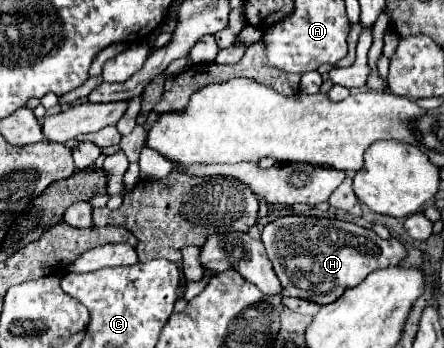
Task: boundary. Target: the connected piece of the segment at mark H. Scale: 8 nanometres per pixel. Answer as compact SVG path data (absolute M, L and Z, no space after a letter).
M280 216L264 226L260 238L284 292L318 304L330 304L338 300L346 288L358 286L370 272L398 266L406 256L400 240L382 240L378 234L374 234L374 230L330 216Z

